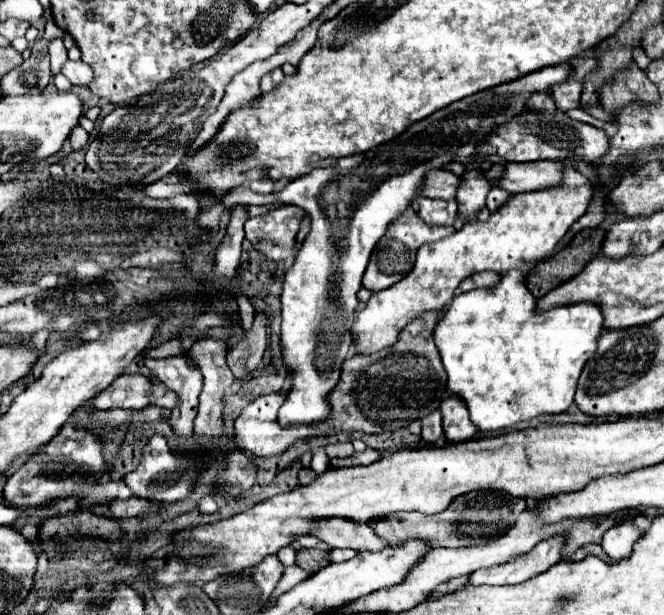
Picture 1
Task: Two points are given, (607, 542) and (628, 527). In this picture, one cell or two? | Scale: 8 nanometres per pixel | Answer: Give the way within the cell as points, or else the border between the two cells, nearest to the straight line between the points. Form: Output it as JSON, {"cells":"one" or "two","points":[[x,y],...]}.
{"cells":"one","points":[[614,544]]}

